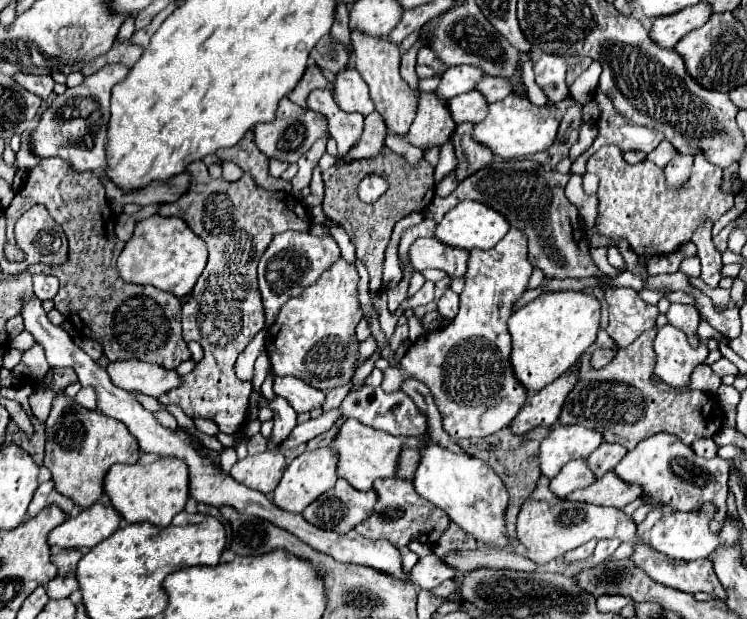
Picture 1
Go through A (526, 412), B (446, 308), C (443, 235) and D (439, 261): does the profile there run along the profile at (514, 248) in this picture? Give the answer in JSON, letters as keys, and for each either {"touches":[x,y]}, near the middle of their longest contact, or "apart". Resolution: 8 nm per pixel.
{"A":{"touches":[519,410]},"B":{"touches":[453,317]},"C":{"touches":[493,245]},"D":{"touches":[467,264]}}

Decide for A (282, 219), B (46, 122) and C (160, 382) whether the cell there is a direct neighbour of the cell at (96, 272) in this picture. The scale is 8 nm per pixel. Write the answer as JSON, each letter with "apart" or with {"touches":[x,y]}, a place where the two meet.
{"A":{"touches":[180,314]},"B":{"touches":[69,165]},"C":{"touches":[144,361]}}

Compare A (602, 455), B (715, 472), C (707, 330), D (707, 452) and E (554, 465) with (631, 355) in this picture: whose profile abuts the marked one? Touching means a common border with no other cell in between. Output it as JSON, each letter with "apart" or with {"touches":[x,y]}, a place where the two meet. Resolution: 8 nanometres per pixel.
{"A":{"touches":[616,443]},"B":{"touches":[662,433]},"C":"apart","D":{"touches":[700,439]},"E":{"touches":[584,427]}}

